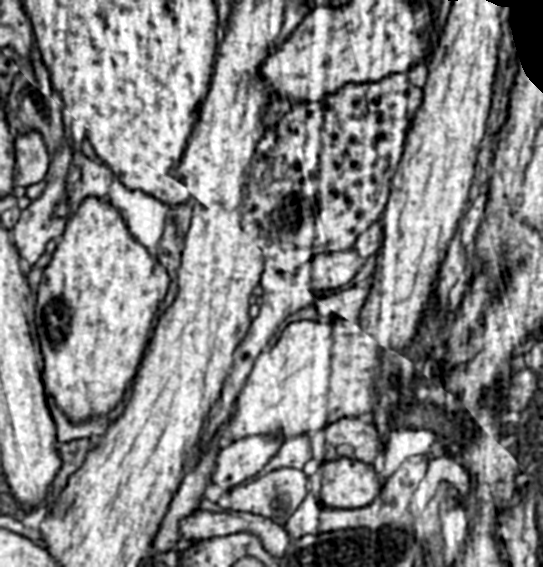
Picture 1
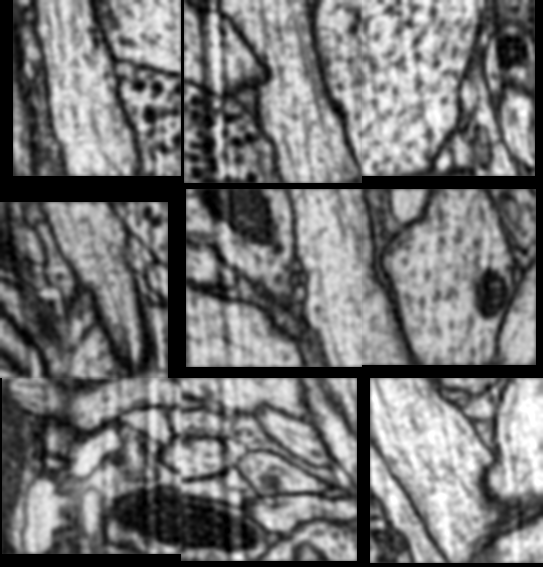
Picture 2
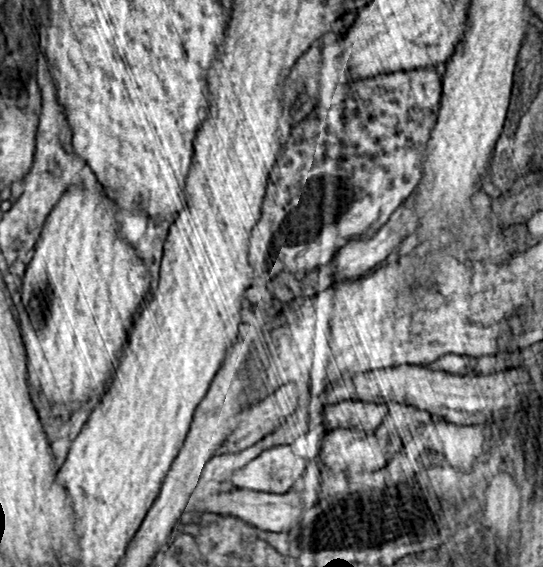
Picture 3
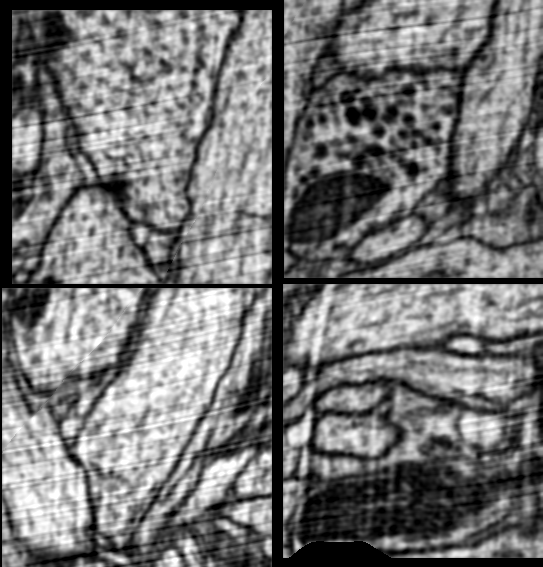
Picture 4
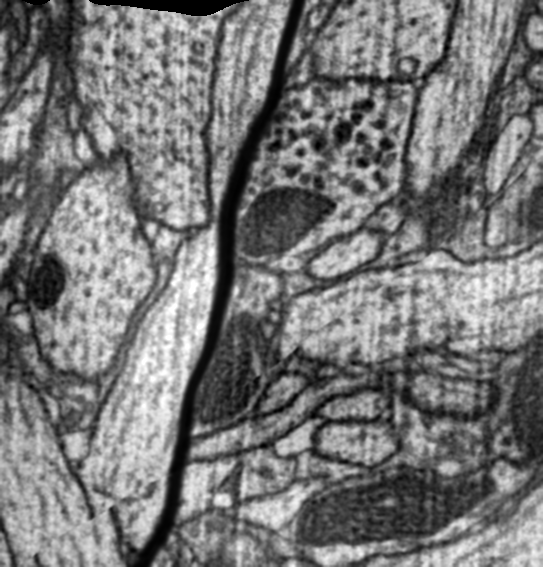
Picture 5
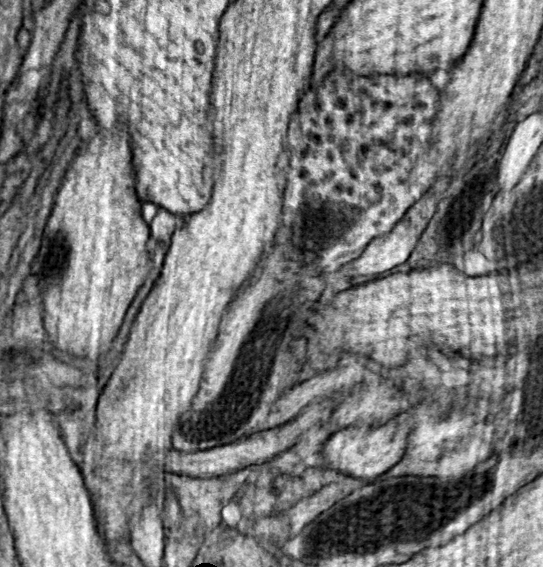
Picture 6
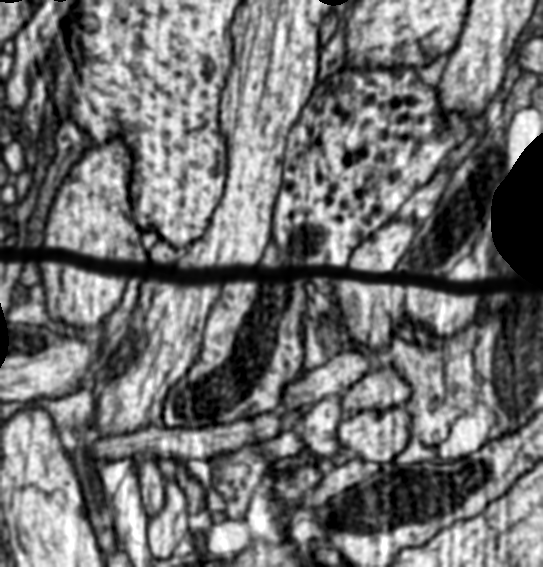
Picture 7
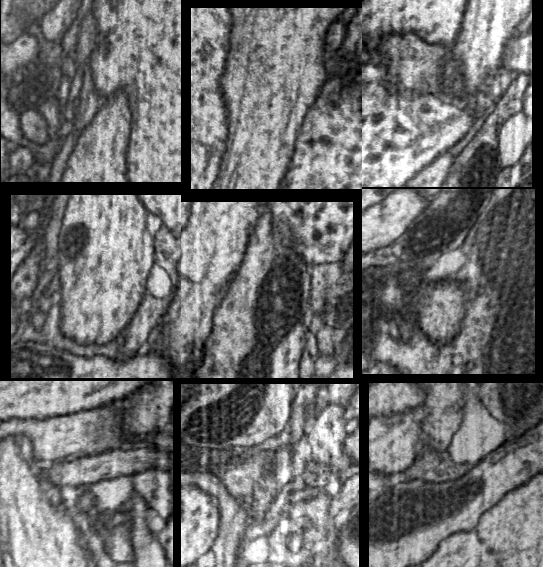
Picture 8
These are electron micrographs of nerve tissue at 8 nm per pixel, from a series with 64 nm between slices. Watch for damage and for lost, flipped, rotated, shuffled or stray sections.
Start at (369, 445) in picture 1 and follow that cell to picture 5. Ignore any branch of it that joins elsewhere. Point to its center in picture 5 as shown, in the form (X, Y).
(366, 405)

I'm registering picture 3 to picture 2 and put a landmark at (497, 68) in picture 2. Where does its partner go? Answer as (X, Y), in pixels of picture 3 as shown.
(29, 107)

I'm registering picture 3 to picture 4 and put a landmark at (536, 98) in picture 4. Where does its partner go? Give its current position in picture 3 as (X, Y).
(513, 96)

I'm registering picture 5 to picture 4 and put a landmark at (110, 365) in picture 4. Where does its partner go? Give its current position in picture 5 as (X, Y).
(107, 380)

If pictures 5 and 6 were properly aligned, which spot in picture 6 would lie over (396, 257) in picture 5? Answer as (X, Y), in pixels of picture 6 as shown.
(424, 258)

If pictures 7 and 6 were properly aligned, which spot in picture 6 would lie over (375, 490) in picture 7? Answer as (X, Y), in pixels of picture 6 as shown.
(361, 507)

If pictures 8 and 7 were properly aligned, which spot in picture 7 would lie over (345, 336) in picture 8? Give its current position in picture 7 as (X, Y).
(351, 315)

